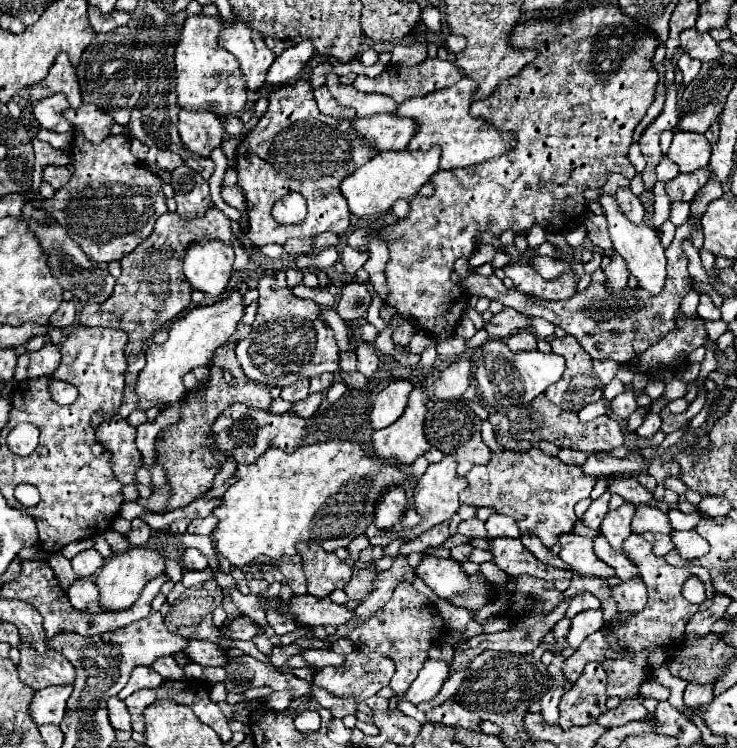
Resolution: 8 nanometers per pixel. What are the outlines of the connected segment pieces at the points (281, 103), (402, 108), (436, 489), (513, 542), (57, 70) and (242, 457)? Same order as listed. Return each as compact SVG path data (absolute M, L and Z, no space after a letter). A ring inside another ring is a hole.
M309 76L279 86L269 94L267 112L257 126L243 136L235 156L237 184L243 188L247 200L247 238L257 246L265 246L285 244L289 238L307 238L321 232L345 232L351 214L339 184L367 164L373 154L375 152L353 132L351 120L337 120L319 112ZM291 192L299 192L307 200L307 218L301 226L281 226L271 218L273 204Z
M463 76L451 88L443 88L439 92L431 92L429 96L421 96L421 98L407 98L403 104L399 104L393 114L401 118L411 118L415 120L417 126L415 136L409 142L407 150L429 150L433 144L439 144L443 146L443 170L453 170L453 168L467 168L481 164L513 148L515 146L513 134L499 134L487 122L469 116L473 92L475 92L475 82Z
M445 456L441 462L429 464L427 472L419 478L419 482L417 482L417 486L415 486L415 490L413 490L413 508L415 508L417 514L421 516L421 522L419 522L415 528L403 532L401 536L417 538L417 536L421 536L423 532L431 530L433 526L437 526L437 524L441 524L441 522L445 522L445 520L451 520L451 516L453 516L453 514L457 512L457 508L459 508L459 492L461 492L461 488L467 486L467 480L455 474L455 466L457 466L457 464L455 464L455 458L453 458L453 456Z
M495 538L491 540L491 552L495 556L495 564L505 570L509 576L535 576L535 578L543 578L543 580L573 580L573 576L577 576L577 572L573 572L571 568L553 568L543 564L541 560L537 560L521 542L521 538Z
M59 54L55 58L49 74L41 82L33 84L27 92L29 92L29 102L35 102L35 100L55 94L55 92L63 92L67 96L67 102L71 108L79 108L79 104L81 104L79 82L77 82L73 66L69 64L67 54Z
M233 404L233 416L229 416L227 412L219 414L215 420L215 426L211 430L211 436L215 440L215 446L225 456L235 458L237 464L251 464L269 448L281 448L281 450L293 452L299 446L299 442L303 440L307 426L309 426L309 420L303 420L291 412L269 414L265 410L255 410L245 404Z

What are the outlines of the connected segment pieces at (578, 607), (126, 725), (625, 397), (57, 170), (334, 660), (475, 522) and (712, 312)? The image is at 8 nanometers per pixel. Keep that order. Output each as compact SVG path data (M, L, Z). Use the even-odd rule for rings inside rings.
M587 592L577 594L575 598L571 598L571 604L567 608L567 618L573 618L573 616L577 616L583 610L597 610L599 606L601 604L599 604L599 600L593 594L587 594Z
M111 696L107 700L107 710L109 710L109 722L115 730L131 732L131 716L125 702L119 696Z
M627 390L627 392L619 394L619 396L615 396L615 398L611 400L609 408L611 408L611 412L613 412L617 418L627 420L627 418L629 418L629 414L631 414L631 412L635 412L635 408L637 408L635 392L629 392L629 390Z
M45 166L43 168L43 180L47 180L55 190L65 186L69 176L71 176L71 172L65 166Z
M309 648L305 650L303 654L303 660L307 662L307 668L323 668L323 666L339 666L343 664L343 656L335 654L331 648L329 650L315 650L315 648Z
M479 518L465 520L465 522L461 522L459 526L461 526L461 534L465 534L465 536L469 536L469 538L485 538L485 536L487 536L485 524L483 524Z
M701 294L697 314L699 314L701 318L705 318L705 320L721 320L721 312L719 312L719 308L711 302L711 298L709 298L707 294Z

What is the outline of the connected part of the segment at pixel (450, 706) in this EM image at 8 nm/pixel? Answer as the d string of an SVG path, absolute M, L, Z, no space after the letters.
M447 700L441 706L433 708L431 712L427 712L427 718L431 722L441 722L441 724L451 724L451 726L457 724L469 730L479 730L479 722L481 722L481 718L475 712L463 710L455 700Z

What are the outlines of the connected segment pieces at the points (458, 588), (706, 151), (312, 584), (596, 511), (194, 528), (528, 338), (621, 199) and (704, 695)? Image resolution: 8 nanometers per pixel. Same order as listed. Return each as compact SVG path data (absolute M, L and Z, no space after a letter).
M425 556L415 570L439 598L451 598L471 588L469 576L463 572L461 564L451 558Z
M677 132L667 156L679 166L681 172L695 172L707 166L707 160L711 158L711 144L703 134Z
M305 548L299 550L299 556L303 560L311 596L325 598L335 588L345 588L349 584L351 564L345 564L333 552L325 552L323 548Z
M606 488L601 498L593 500L593 504L589 506L589 510L583 514L583 522L585 522L587 528L591 528L591 530L599 530L599 528L601 528L601 522L603 522L607 510L609 510L609 508L607 508L609 498L611 498L611 492Z
M207 516L207 518L201 518L201 520L193 520L189 526L187 526L187 534L201 534L201 536L209 536L211 530L215 528L217 520L215 516Z
M523 330L517 332L513 336L507 338L507 346L511 352L519 352L519 350L535 350L537 348L537 336L531 330Z
M619 188L615 194L621 212L633 222L633 224L643 224L645 222L645 208L641 204L641 200L629 190L629 188Z
M687 684L685 688L685 704L691 708L701 708L703 704L713 700L713 686L711 684Z

